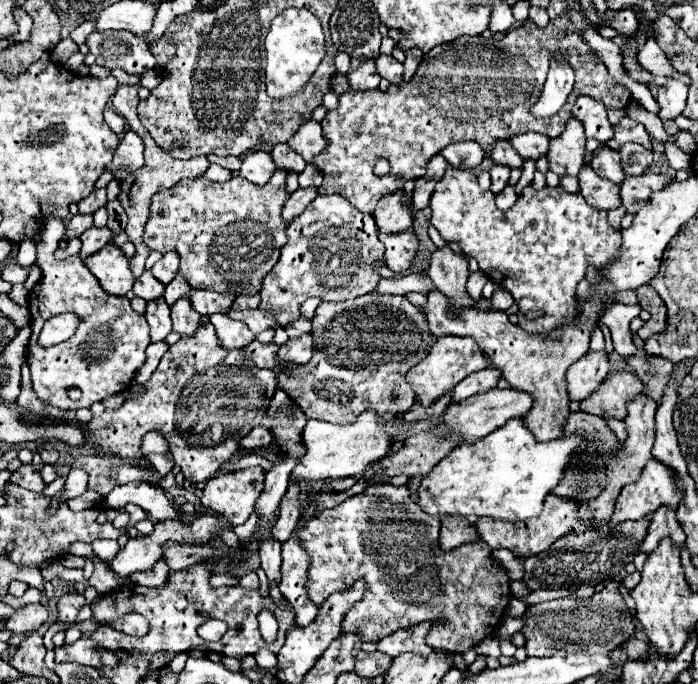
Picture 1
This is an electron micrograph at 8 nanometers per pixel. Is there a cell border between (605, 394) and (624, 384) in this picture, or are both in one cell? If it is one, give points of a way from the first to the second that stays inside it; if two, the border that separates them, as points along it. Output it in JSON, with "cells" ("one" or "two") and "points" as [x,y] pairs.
{"cells":"one","points":[[613,383]]}

